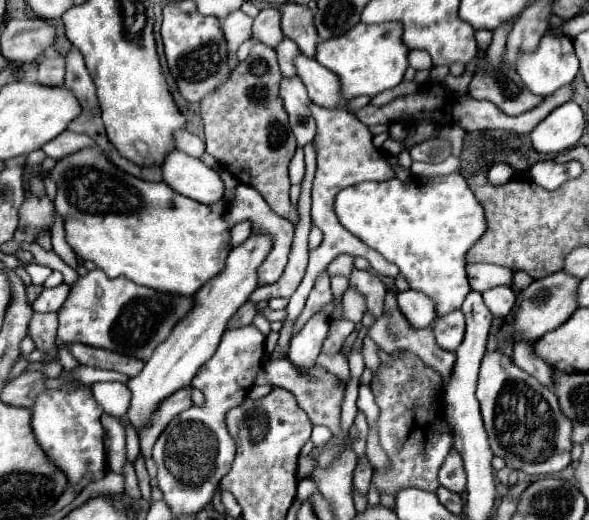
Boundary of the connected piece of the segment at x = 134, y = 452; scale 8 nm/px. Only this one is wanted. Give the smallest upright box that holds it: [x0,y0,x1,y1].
[121,417,139,461]

